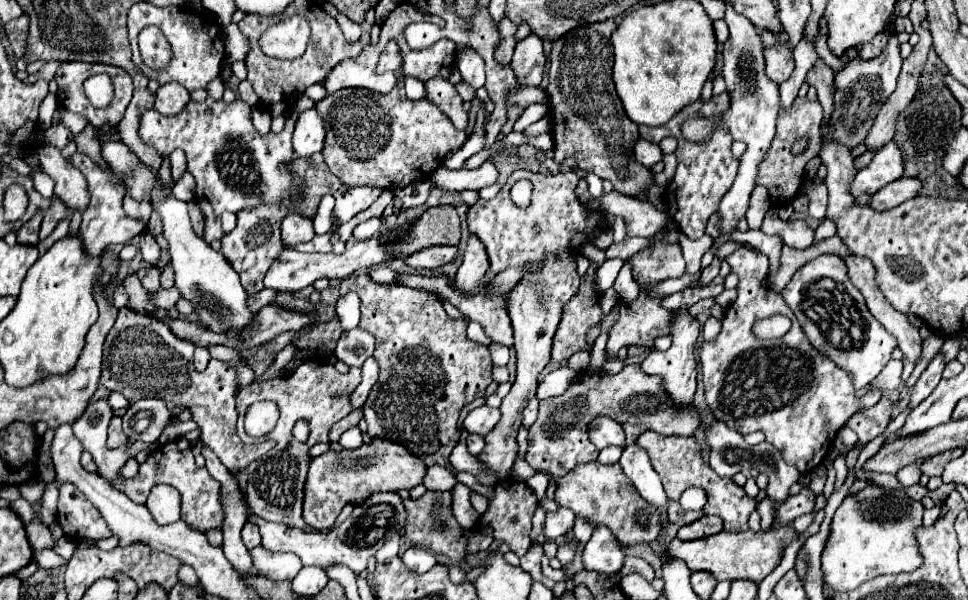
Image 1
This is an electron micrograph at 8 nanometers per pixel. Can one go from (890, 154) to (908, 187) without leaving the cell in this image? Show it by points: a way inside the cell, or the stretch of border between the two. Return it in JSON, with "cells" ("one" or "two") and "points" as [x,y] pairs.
{"cells":"two","points":[[871,195],[876,194],[883,186],[902,178],[904,175]]}

